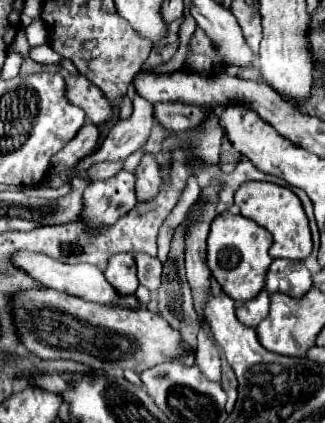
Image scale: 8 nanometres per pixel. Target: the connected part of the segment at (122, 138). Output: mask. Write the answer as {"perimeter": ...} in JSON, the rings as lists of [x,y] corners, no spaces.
{"perimeter":[[[136,96],[132,104],[134,104],[134,114],[128,120],[118,120],[114,124],[114,128],[108,132],[108,138],[104,140],[102,148],[96,154],[79,160],[76,164],[76,172],[72,174],[71,178],[86,171],[88,166],[92,166],[96,162],[118,162],[118,160],[124,162],[130,154],[134,154],[136,150],[140,150],[146,144],[152,124],[154,124],[154,118],[152,118],[154,104],[146,102],[140,96]]]}

